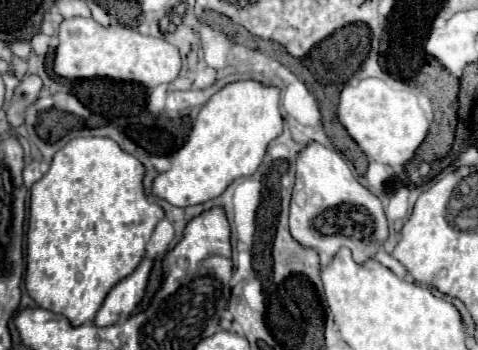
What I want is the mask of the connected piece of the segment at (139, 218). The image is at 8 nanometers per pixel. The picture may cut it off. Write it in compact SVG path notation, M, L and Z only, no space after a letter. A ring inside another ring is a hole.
M73 138L65 148L61 148L47 174L33 184L33 188L30 189L30 204L29 204L29 230L27 230L27 247L26 247L26 271L24 276L25 288L29 292L29 296L37 302L37 306L45 308L45 310L51 310L51 312L57 312L61 316L65 316L69 320L71 326L81 326L81 324L87 324L87 322L93 322L95 320L95 314L97 310L101 308L107 292L123 278L127 278L137 266L139 262L143 260L145 256L145 246L157 226L159 220L165 218L165 212L161 206L157 204L149 204L147 196L143 194L143 164L133 156L133 154L127 154L125 150L119 148L119 144L111 138Z

